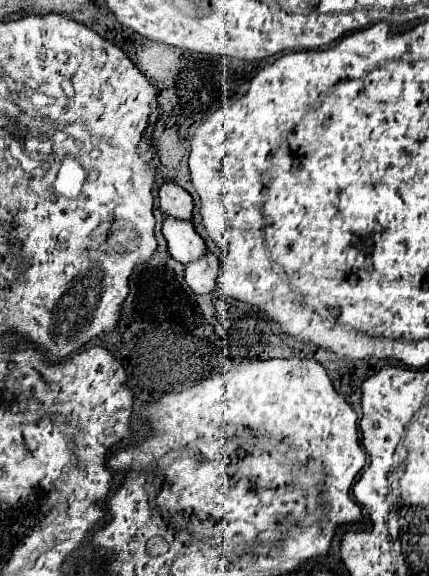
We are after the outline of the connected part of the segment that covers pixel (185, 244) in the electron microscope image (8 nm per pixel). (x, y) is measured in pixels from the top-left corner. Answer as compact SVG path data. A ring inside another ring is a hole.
M164 219L162 233L168 241L168 251L170 255L182 263L188 265L192 261L198 261L200 257L206 255L206 243L202 237L194 231L192 223L180 221L180 219Z

